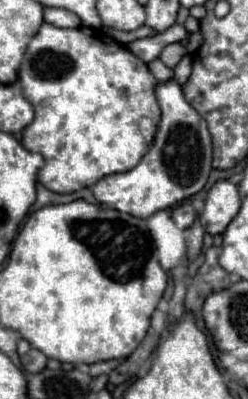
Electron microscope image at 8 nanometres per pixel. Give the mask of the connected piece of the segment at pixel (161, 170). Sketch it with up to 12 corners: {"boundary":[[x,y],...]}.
{"boundary":[[176,78],[158,132],[94,198],[136,218],[194,196],[212,170],[206,120]]}

